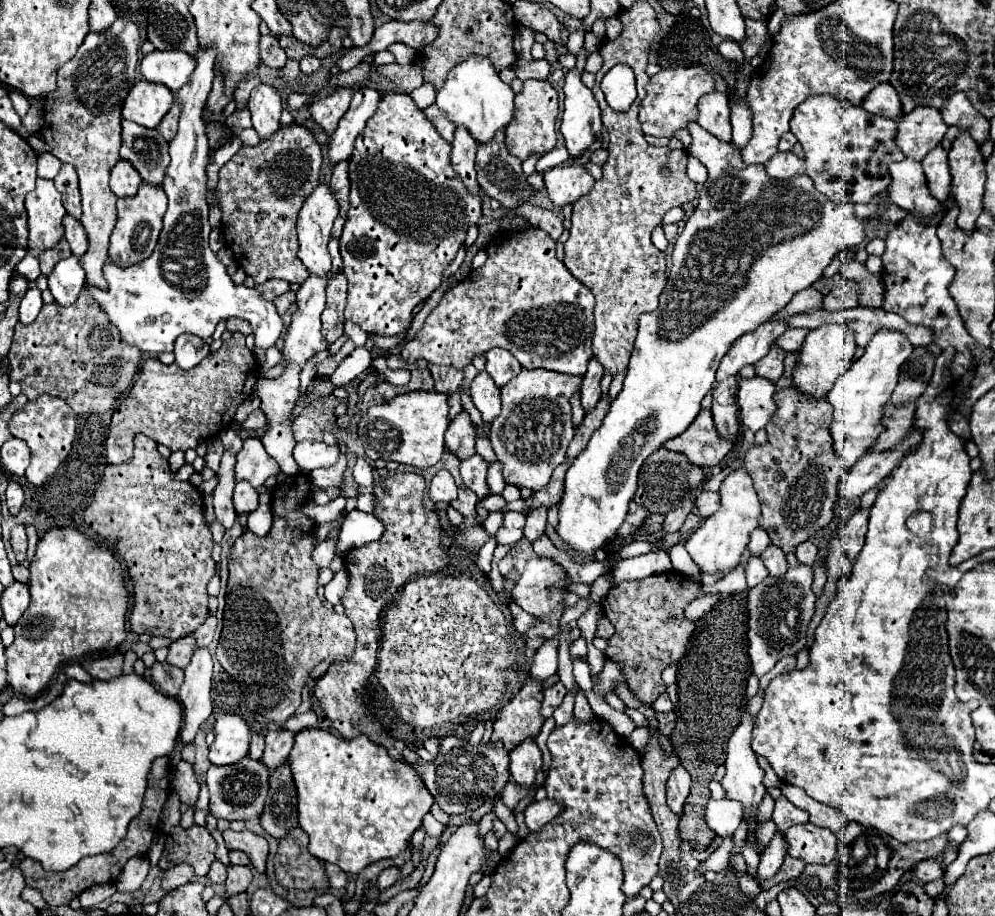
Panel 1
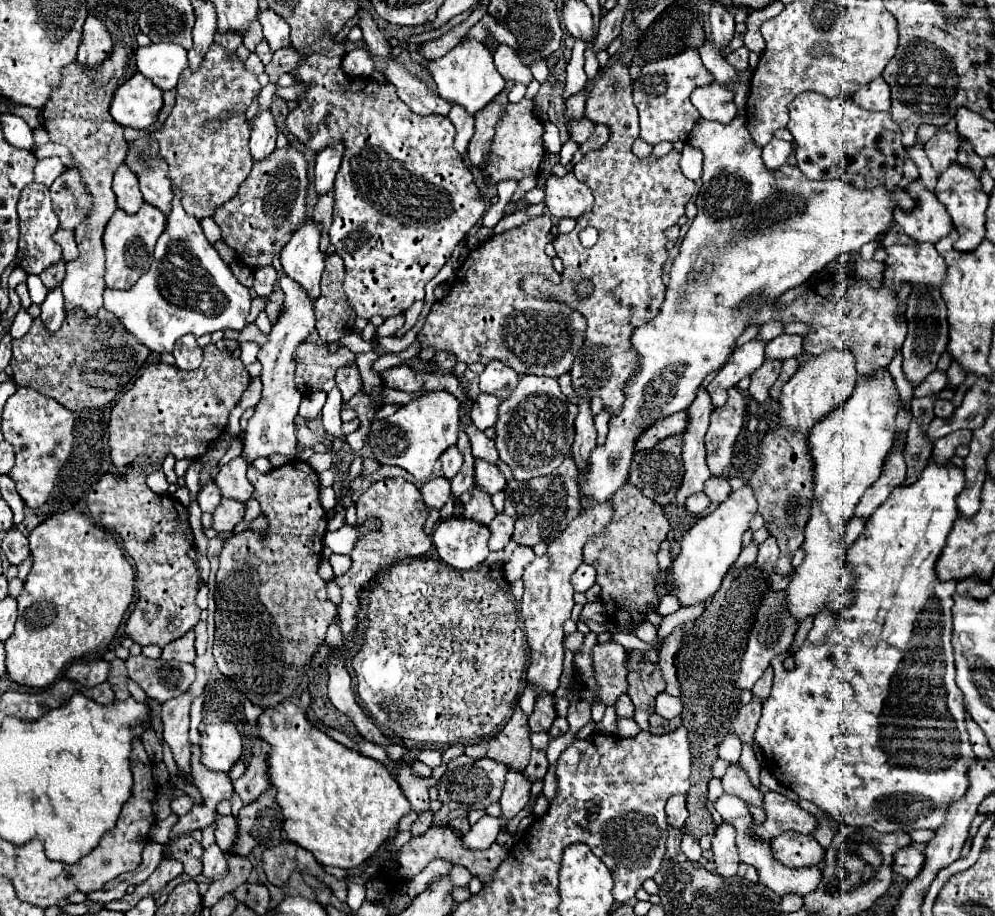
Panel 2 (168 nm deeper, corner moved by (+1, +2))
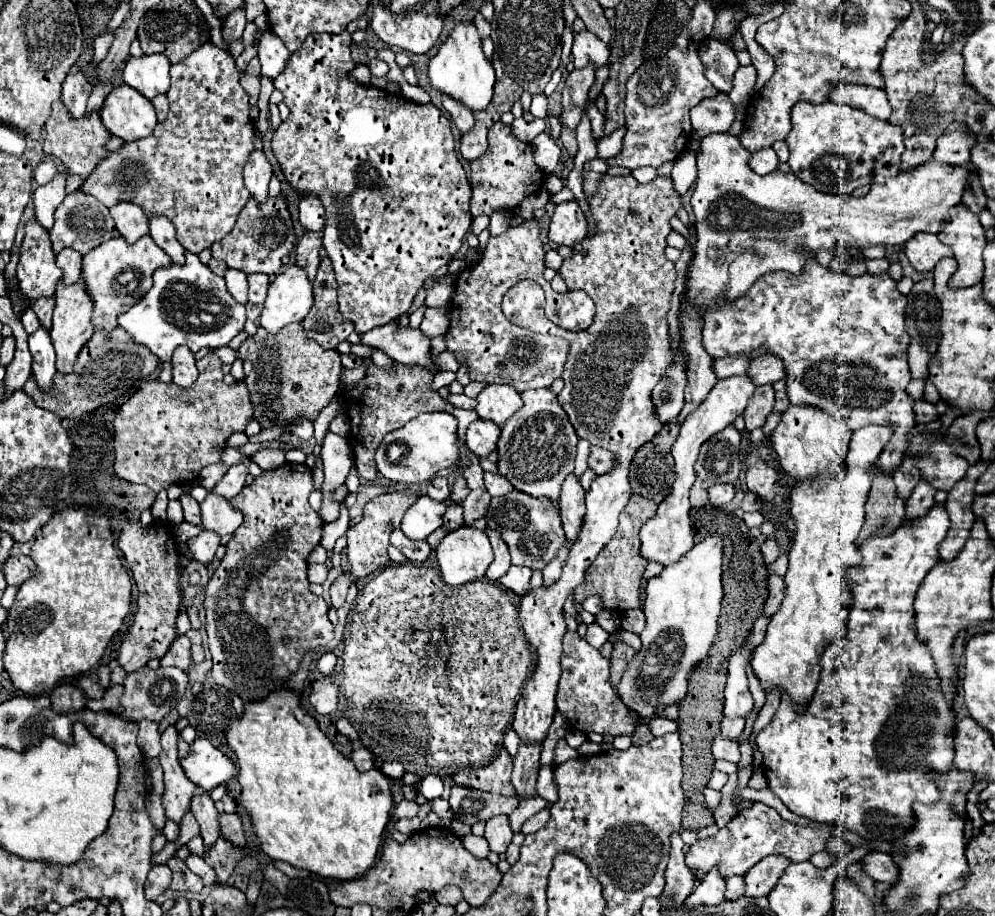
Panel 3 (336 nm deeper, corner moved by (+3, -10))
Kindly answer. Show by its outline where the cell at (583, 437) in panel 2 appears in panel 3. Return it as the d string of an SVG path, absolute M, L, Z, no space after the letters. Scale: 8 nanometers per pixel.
M567 475L563 487L561 487L561 521L565 529L565 537L573 543L579 537L583 517L585 517L585 491L575 475Z

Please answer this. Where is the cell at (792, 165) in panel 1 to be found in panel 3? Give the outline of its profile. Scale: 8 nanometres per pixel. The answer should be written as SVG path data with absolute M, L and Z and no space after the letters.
M763 147L761 151L753 151L749 157L751 171L757 171L757 175L765 175L769 171L775 171L779 165L777 153L771 147Z

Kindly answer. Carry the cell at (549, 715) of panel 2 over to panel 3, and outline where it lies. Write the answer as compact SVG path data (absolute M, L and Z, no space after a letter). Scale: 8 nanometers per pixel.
M519 747L513 759L513 775L511 785L515 787L517 799L529 799L537 795L535 783L539 773L539 753L541 747Z

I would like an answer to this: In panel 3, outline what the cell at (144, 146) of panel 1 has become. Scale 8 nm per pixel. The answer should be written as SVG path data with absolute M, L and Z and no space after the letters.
M149 219L149 235L151 239L171 257L171 261L175 265L183 265L185 263L185 249L177 243L175 239L175 231L173 225L169 223L169 219Z

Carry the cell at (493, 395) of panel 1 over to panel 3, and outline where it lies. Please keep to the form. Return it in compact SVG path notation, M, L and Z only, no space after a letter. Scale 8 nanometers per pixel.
M481 419L473 421L467 429L467 447L477 455L477 457L489 457L497 449L497 439L499 439L499 427L493 427L493 423L485 423Z

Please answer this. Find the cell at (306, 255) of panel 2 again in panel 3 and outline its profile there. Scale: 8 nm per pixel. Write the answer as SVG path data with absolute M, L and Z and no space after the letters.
M297 265L287 267L269 285L267 299L259 313L259 327L279 333L285 325L303 321L313 305L313 285Z

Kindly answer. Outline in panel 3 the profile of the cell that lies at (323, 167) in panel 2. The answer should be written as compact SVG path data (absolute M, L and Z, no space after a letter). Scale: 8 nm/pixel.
M315 195L301 199L301 203L299 203L299 223L303 225L305 231L317 233L317 231L323 229L325 209L321 207L321 201Z

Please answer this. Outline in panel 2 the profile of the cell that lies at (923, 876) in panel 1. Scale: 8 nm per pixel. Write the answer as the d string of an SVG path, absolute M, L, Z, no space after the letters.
M905 847L903 851L895 853L895 873L903 875L905 879L915 879L925 865L925 855L915 847Z

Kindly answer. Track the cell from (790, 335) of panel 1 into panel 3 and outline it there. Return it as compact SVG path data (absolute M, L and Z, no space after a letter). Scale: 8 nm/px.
M773 355L755 357L747 369L747 377L755 385L767 385L767 383L781 381L781 379L785 379L783 375L785 375L785 371L783 371L781 363L777 363L777 359L773 359Z

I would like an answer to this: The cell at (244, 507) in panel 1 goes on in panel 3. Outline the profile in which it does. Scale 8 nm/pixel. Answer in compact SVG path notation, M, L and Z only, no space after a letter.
M203 531L197 537L189 539L187 547L189 547L189 551L191 551L191 555L193 555L193 559L197 563L209 565L213 561L213 557L215 557L217 547L219 547L219 539L211 531Z

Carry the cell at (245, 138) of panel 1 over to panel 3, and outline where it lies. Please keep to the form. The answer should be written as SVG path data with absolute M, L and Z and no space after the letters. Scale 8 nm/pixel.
M205 43L205 45L201 45L199 49L195 49L193 53L189 53L189 55L187 55L183 61L179 61L177 65L171 65L171 85L169 85L169 91L167 91L167 99L169 99L167 119L161 121L161 123L157 123L153 135L149 135L149 137L145 137L145 139L137 139L137 141L125 143L119 151L113 151L113 153L109 153L107 157L103 157L103 159L97 163L97 167L93 169L93 173L87 177L87 181L85 181L85 185L81 187L81 191L93 195L95 199L99 199L99 201L101 201L103 205L107 205L107 207L113 207L113 205L117 205L117 203L127 201L127 203L137 203L137 205L145 211L147 217L151 217L151 215L163 215L163 217L167 217L167 219L173 223L173 227L175 227L175 237L177 237L177 241L179 241L187 251L199 255L201 251L211 249L213 243L221 241L221 239L233 229L233 225L235 225L235 221L237 221L237 215L241 213L241 209L243 209L245 203L249 201L249 191L245 191L245 185L241 183L241 179L243 179L243 167L245 167L245 163L247 163L247 159L249 159L249 153L253 151L253 139L255 139L253 121L251 121L251 117L249 117L249 95L247 95L245 89L239 85L239 73L237 73L237 69L235 69L235 59L231 57L231 53L227 53L227 51L219 49L219 47L215 47L213 43Z

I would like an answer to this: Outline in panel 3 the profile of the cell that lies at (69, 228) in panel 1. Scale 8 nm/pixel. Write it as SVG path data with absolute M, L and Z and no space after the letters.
M65 249L57 255L57 265L63 271L63 283L65 285L73 285L79 281L81 275L81 253L73 251L73 249Z

